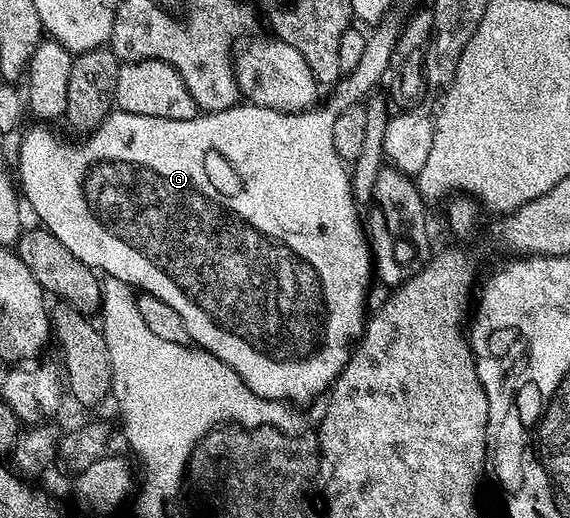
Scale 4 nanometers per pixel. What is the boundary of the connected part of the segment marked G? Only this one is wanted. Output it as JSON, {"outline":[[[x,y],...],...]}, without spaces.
{"outline":[[[387,18],[377,25],[366,37],[364,58],[360,58],[356,70],[345,73],[333,85],[334,97],[326,105],[323,103],[305,112],[277,112],[249,102],[239,102],[234,107],[219,112],[197,114],[186,121],[172,121],[168,118],[146,116],[144,113],[114,110],[97,129],[85,137],[86,144],[73,144],[72,141],[57,136],[50,129],[53,127],[34,126],[38,128],[28,129],[22,136],[22,145],[18,148],[16,180],[20,185],[21,195],[28,208],[30,203],[31,210],[42,219],[39,220],[41,227],[48,229],[60,242],[64,242],[64,246],[72,250],[72,254],[76,254],[80,262],[106,276],[120,278],[120,282],[141,290],[147,296],[160,298],[160,302],[172,306],[172,310],[180,314],[191,341],[201,351],[210,352],[220,362],[236,370],[236,374],[246,383],[248,390],[252,390],[252,394],[260,394],[260,398],[269,400],[289,402],[295,406],[309,405],[333,385],[349,362],[350,353],[358,343],[362,329],[366,327],[367,292],[372,285],[371,241],[368,239],[363,217],[362,220],[358,217],[360,208],[354,203],[353,188],[350,185],[351,173],[340,154],[336,154],[336,146],[332,146],[332,122],[336,122],[336,118],[345,108],[369,97],[375,91],[374,84],[381,80],[383,83],[387,79],[392,50],[398,41],[399,31],[399,21],[396,22],[393,18]]]}

